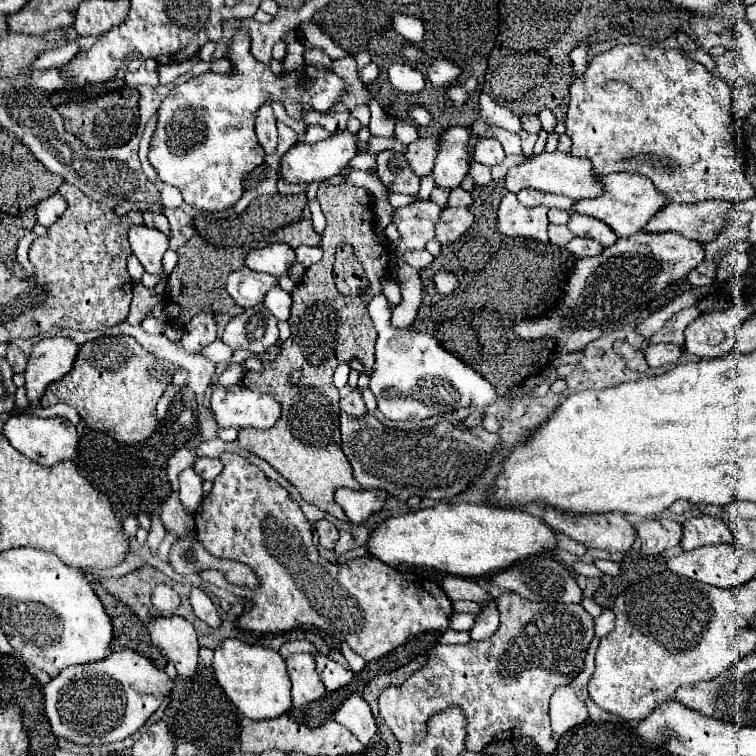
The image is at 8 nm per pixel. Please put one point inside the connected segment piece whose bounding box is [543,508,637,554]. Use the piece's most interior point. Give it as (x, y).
(612, 531)

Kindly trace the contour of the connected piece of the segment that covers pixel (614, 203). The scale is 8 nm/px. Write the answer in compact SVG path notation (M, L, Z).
M615 172L609 176L601 176L601 184L603 184L605 192L601 196L597 196L595 200L577 200L573 206L573 212L603 220L605 224L609 224L609 228L613 228L613 232L619 238L633 236L635 232L639 232L649 222L649 218L667 204L665 196L661 196L655 190L653 182L645 176L639 176L639 174Z

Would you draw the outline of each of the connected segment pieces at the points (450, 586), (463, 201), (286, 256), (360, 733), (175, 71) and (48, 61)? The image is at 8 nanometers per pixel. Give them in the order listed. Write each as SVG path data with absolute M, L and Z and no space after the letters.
M445 576L441 582L443 592L449 596L451 602L455 600L473 600L473 602L487 602L491 596L471 578L461 578L461 576Z
M461 186L453 188L453 192L447 198L447 208L459 208L459 206L469 206L471 204L471 194L465 192Z
M269 244L265 248L251 250L245 258L245 266L271 276L289 276L295 260L295 250L289 248L289 244Z
M351 694L341 704L341 708L335 712L335 720L339 724L343 724L345 728L349 728L363 744L367 744L373 738L373 734L377 732L371 708L365 702L365 698L359 694Z
M195 56L195 58L189 58L189 60L185 60L185 62L181 62L181 64L169 64L169 66L159 66L159 84L161 86L165 86L165 84L169 84L169 82L173 82L177 76L181 76L181 74L185 74L185 72L189 72L195 64L199 62L199 56Z
M67 42L63 48L47 50L45 54L41 54L27 70L29 70L29 72L35 72L35 70L49 70L49 68L53 68L53 66L61 66L61 64L69 62L77 52L79 52L77 42Z

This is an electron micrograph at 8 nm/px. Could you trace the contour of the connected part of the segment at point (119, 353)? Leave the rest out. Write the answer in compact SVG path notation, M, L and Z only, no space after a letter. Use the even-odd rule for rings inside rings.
M103 336L85 342L75 358L69 374L49 384L41 398L41 406L65 402L77 410L81 420L91 428L113 436L119 442L135 444L147 436L147 420L151 408L163 396L175 366L167 360L155 358L143 350L131 336ZM153 404L153 406L149 406Z

